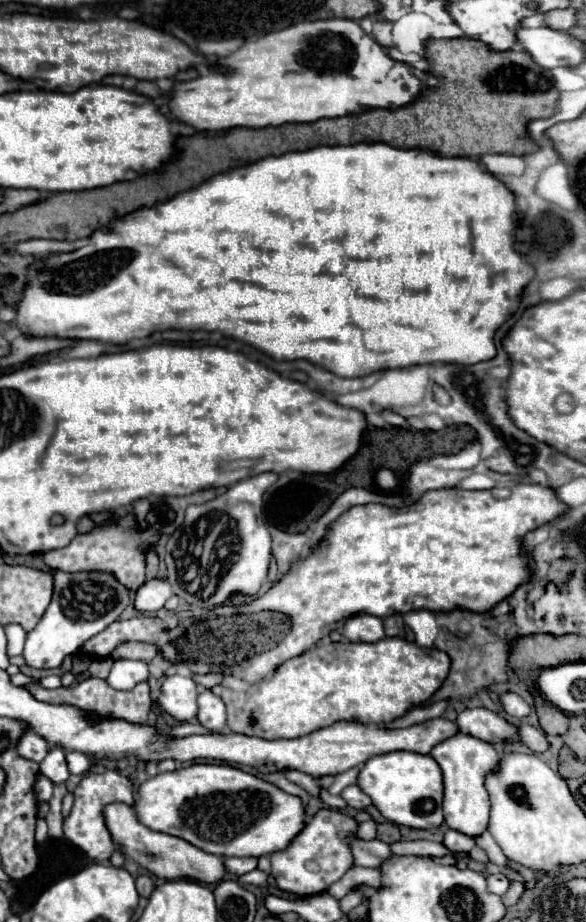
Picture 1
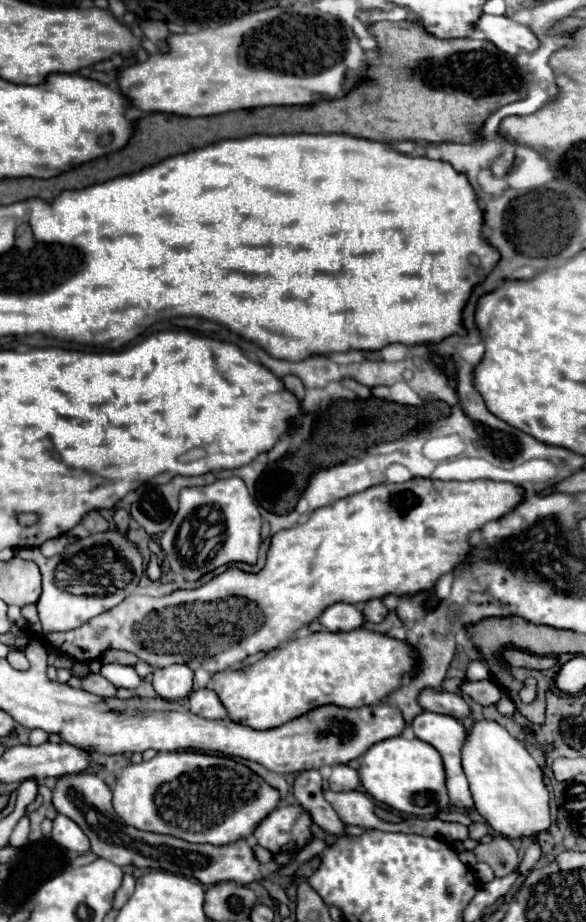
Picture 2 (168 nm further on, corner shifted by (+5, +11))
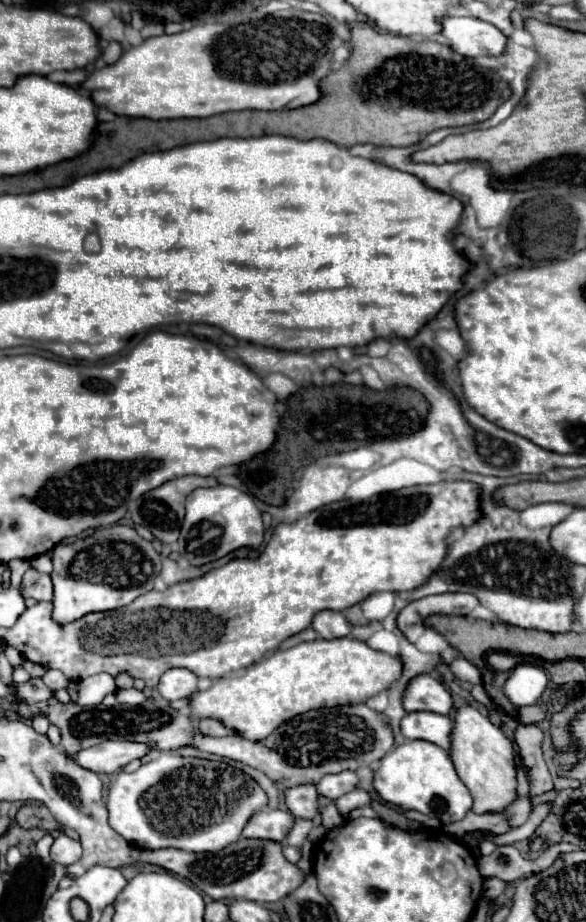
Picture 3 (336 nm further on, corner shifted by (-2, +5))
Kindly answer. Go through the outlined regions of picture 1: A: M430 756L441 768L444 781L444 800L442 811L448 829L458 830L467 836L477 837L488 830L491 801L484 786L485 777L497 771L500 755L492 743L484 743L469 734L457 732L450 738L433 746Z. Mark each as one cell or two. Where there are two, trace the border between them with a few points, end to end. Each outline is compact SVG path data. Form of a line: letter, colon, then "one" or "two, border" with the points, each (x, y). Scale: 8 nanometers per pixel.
A: one

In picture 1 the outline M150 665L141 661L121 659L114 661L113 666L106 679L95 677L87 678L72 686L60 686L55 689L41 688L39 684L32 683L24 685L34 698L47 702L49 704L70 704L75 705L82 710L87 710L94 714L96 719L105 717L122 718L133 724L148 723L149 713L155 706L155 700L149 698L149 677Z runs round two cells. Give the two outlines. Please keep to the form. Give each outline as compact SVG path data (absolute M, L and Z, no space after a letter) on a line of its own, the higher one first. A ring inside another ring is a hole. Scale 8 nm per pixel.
M126 659L114 661L106 682L110 688L116 690L133 689L140 682L151 680L147 668L150 668L150 665L141 661Z
M90 677L87 680L74 683L74 685L68 686L68 688L60 686L55 689L45 689L41 688L37 683L24 685L24 688L27 688L37 700L42 700L42 702L49 704L75 705L82 710L91 712L96 719L115 717L128 720L129 723L133 724L145 724L148 723L149 713L153 710L153 706L155 706L154 698L152 697L152 700L149 698L149 685L149 681L140 682L135 688L123 691L110 688L106 679Z

